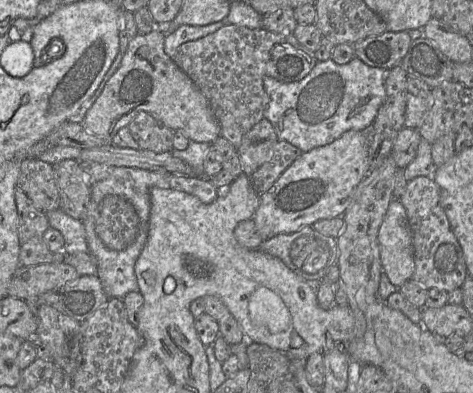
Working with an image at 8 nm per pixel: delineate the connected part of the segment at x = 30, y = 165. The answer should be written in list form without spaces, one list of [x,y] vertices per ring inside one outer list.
[[[39,159],[23,160],[16,183],[43,213],[60,208],[60,197],[53,165]]]

